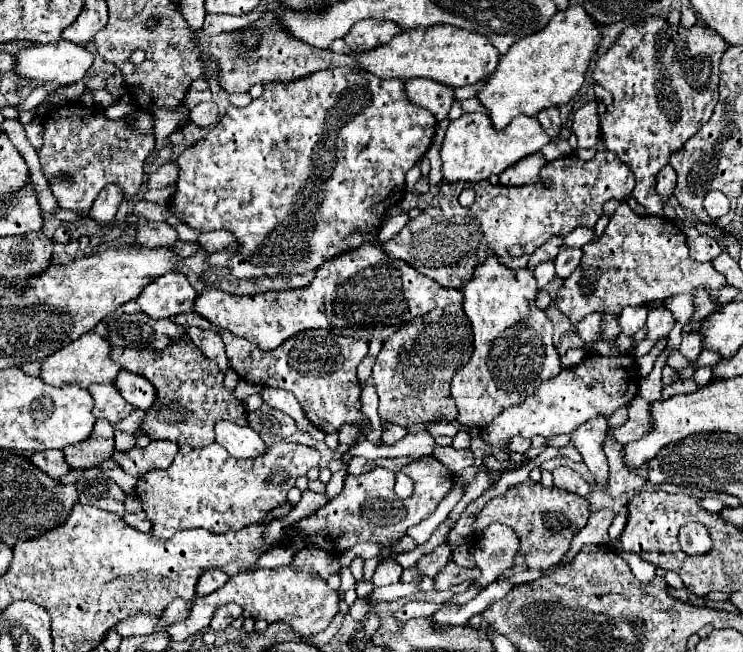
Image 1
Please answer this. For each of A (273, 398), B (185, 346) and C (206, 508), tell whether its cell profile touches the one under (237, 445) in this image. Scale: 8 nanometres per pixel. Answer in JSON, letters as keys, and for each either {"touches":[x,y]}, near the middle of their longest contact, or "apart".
{"A":"apart","B":{"touches":[226,420]},"C":{"touches":[239,458]}}

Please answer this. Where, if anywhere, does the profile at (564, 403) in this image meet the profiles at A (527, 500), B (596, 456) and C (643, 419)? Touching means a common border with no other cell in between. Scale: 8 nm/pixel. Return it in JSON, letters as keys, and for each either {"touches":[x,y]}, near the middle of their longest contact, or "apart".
{"A":"apart","B":{"touches":[577,425]},"C":{"touches":[631,400]}}

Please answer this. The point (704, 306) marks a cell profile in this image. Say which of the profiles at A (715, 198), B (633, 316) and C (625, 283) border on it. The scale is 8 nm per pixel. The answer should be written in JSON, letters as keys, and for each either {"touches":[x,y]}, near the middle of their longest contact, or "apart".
{"A":"apart","B":"apart","C":{"touches":[705,290]}}

